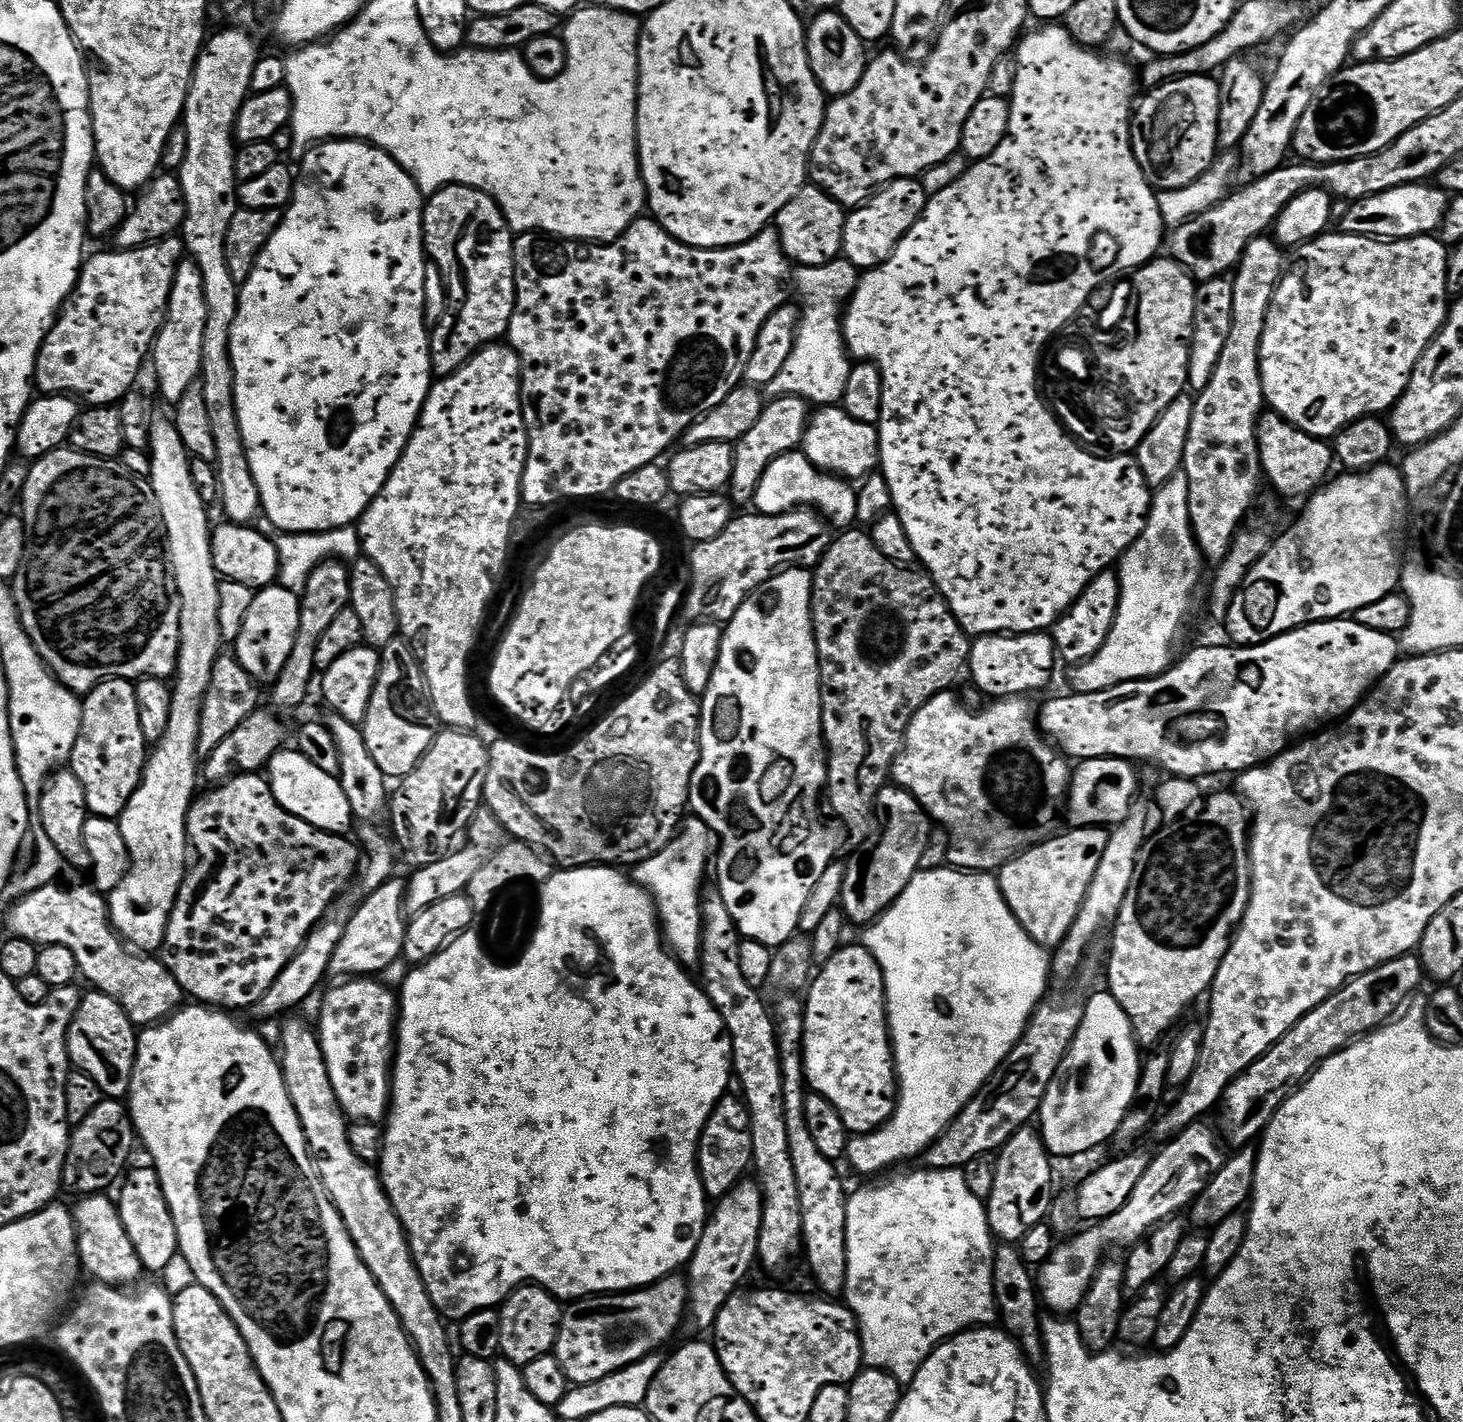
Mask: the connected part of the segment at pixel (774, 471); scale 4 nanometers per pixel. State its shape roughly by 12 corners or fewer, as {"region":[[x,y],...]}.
{"region":[[800,450],[774,458],[755,511],[809,506],[833,529],[857,523],[856,488]]}

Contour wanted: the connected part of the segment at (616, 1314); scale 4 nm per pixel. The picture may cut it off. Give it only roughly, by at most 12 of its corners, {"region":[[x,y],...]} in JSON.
{"region":[[673,1274],[563,1309],[554,1355],[573,1384],[598,1382],[686,1320]]}

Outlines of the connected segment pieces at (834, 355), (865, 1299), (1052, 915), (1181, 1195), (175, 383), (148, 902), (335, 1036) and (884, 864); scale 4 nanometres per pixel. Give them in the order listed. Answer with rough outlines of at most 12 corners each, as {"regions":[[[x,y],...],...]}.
{"regions":[[[797,267],[793,350],[766,386],[836,406],[853,361],[841,317],[861,273]],[[961,1169],[853,1191],[842,1296],[911,1384],[995,1325],[996,1244]],[[1072,828],[999,869],[1000,895],[1045,949],[1062,943],[1108,832]],[[1197,1122],[1148,1162],[1126,1206],[1057,1243],[1038,1295],[1077,1311],[1111,1248],[1187,1209],[1222,1170]],[[198,266],[176,268],[154,345],[164,392],[200,375],[206,294]],[[148,425],[180,595],[170,722],[118,818],[107,897],[133,949],[164,943],[190,867],[197,732],[222,652],[221,577],[185,437]],[[348,978],[320,1004],[330,1086],[349,1121],[380,1124],[398,996]],[[885,786],[880,833],[847,861],[839,902],[877,920],[921,871],[934,829],[904,788]]]}

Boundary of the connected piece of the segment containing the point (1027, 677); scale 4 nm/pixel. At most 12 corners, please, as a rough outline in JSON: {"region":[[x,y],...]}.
{"region":[[1047,631],[972,640],[988,698],[1024,698],[1058,665]]}

